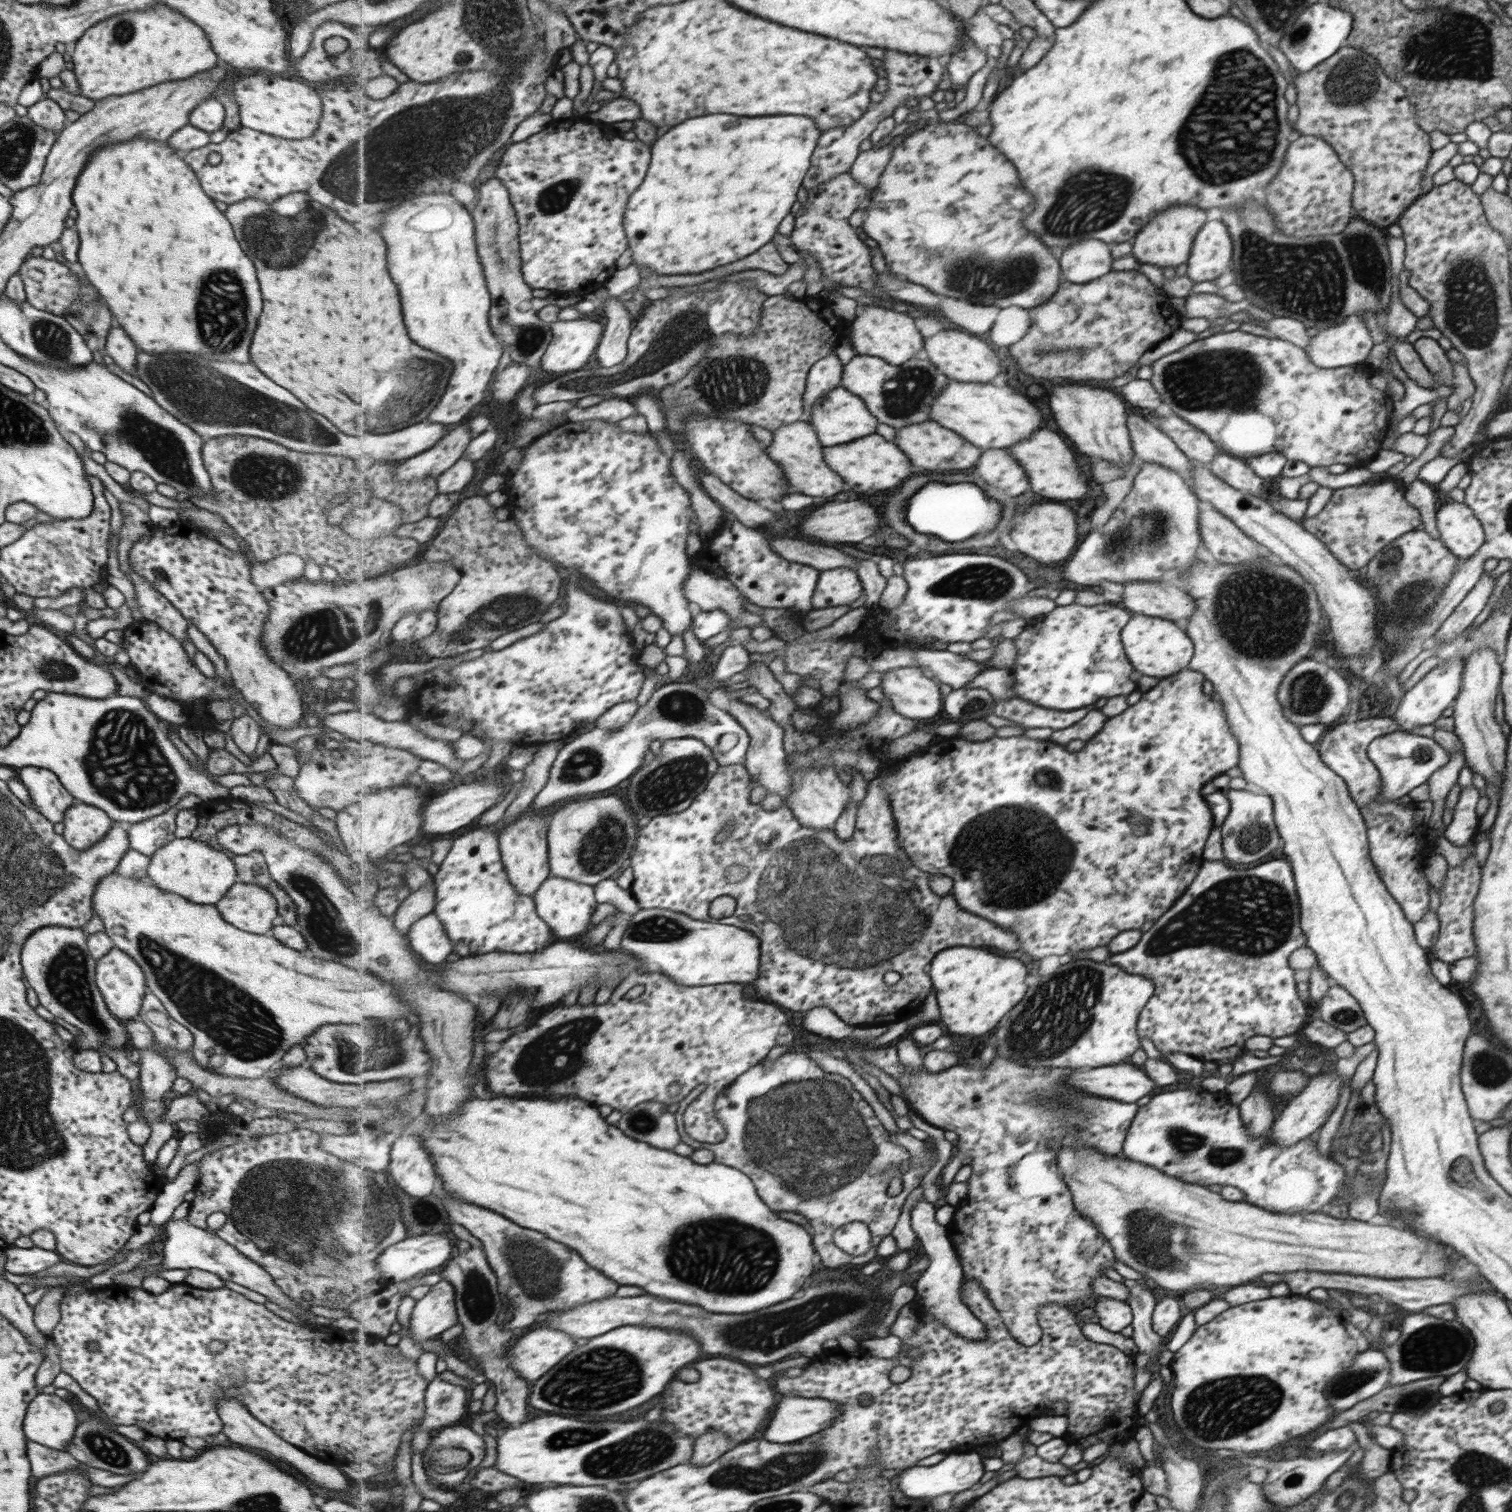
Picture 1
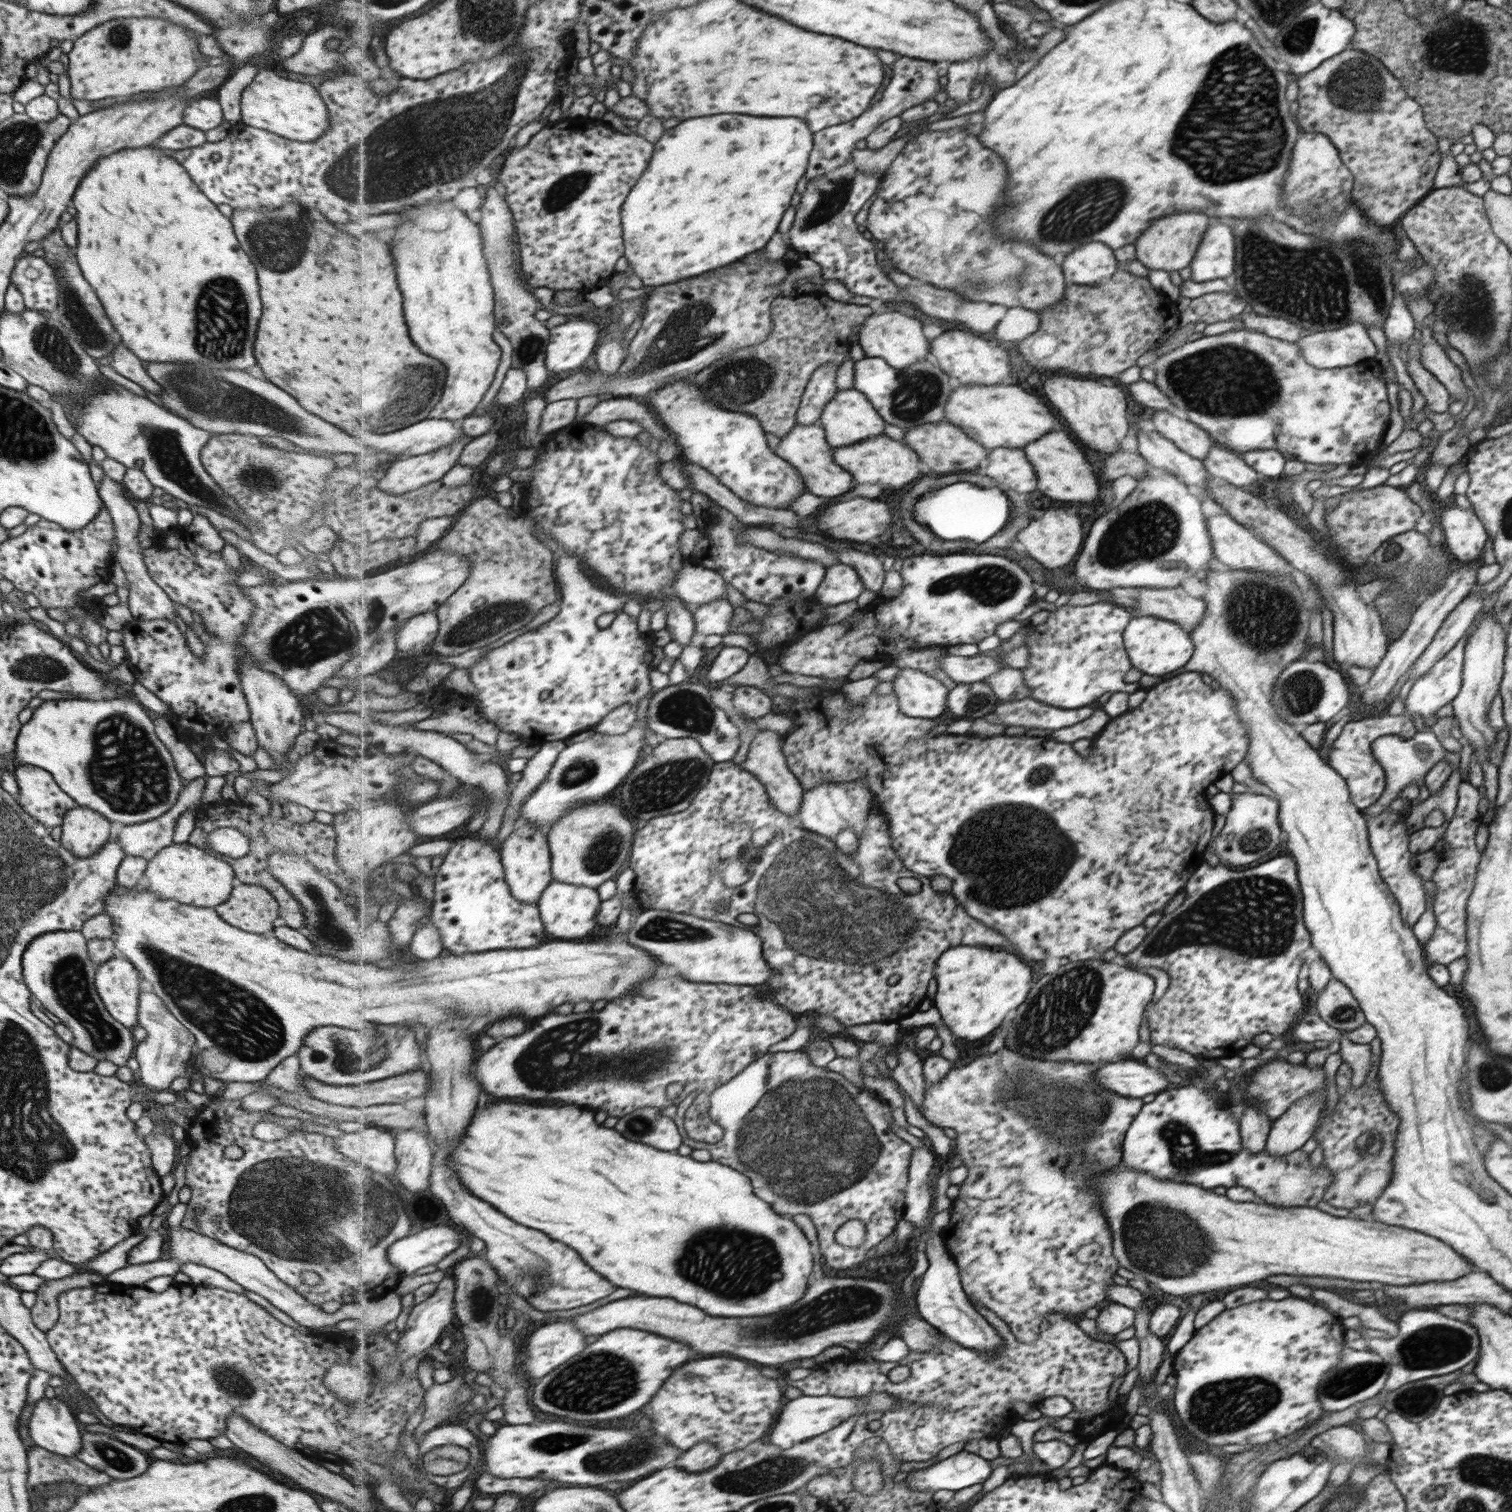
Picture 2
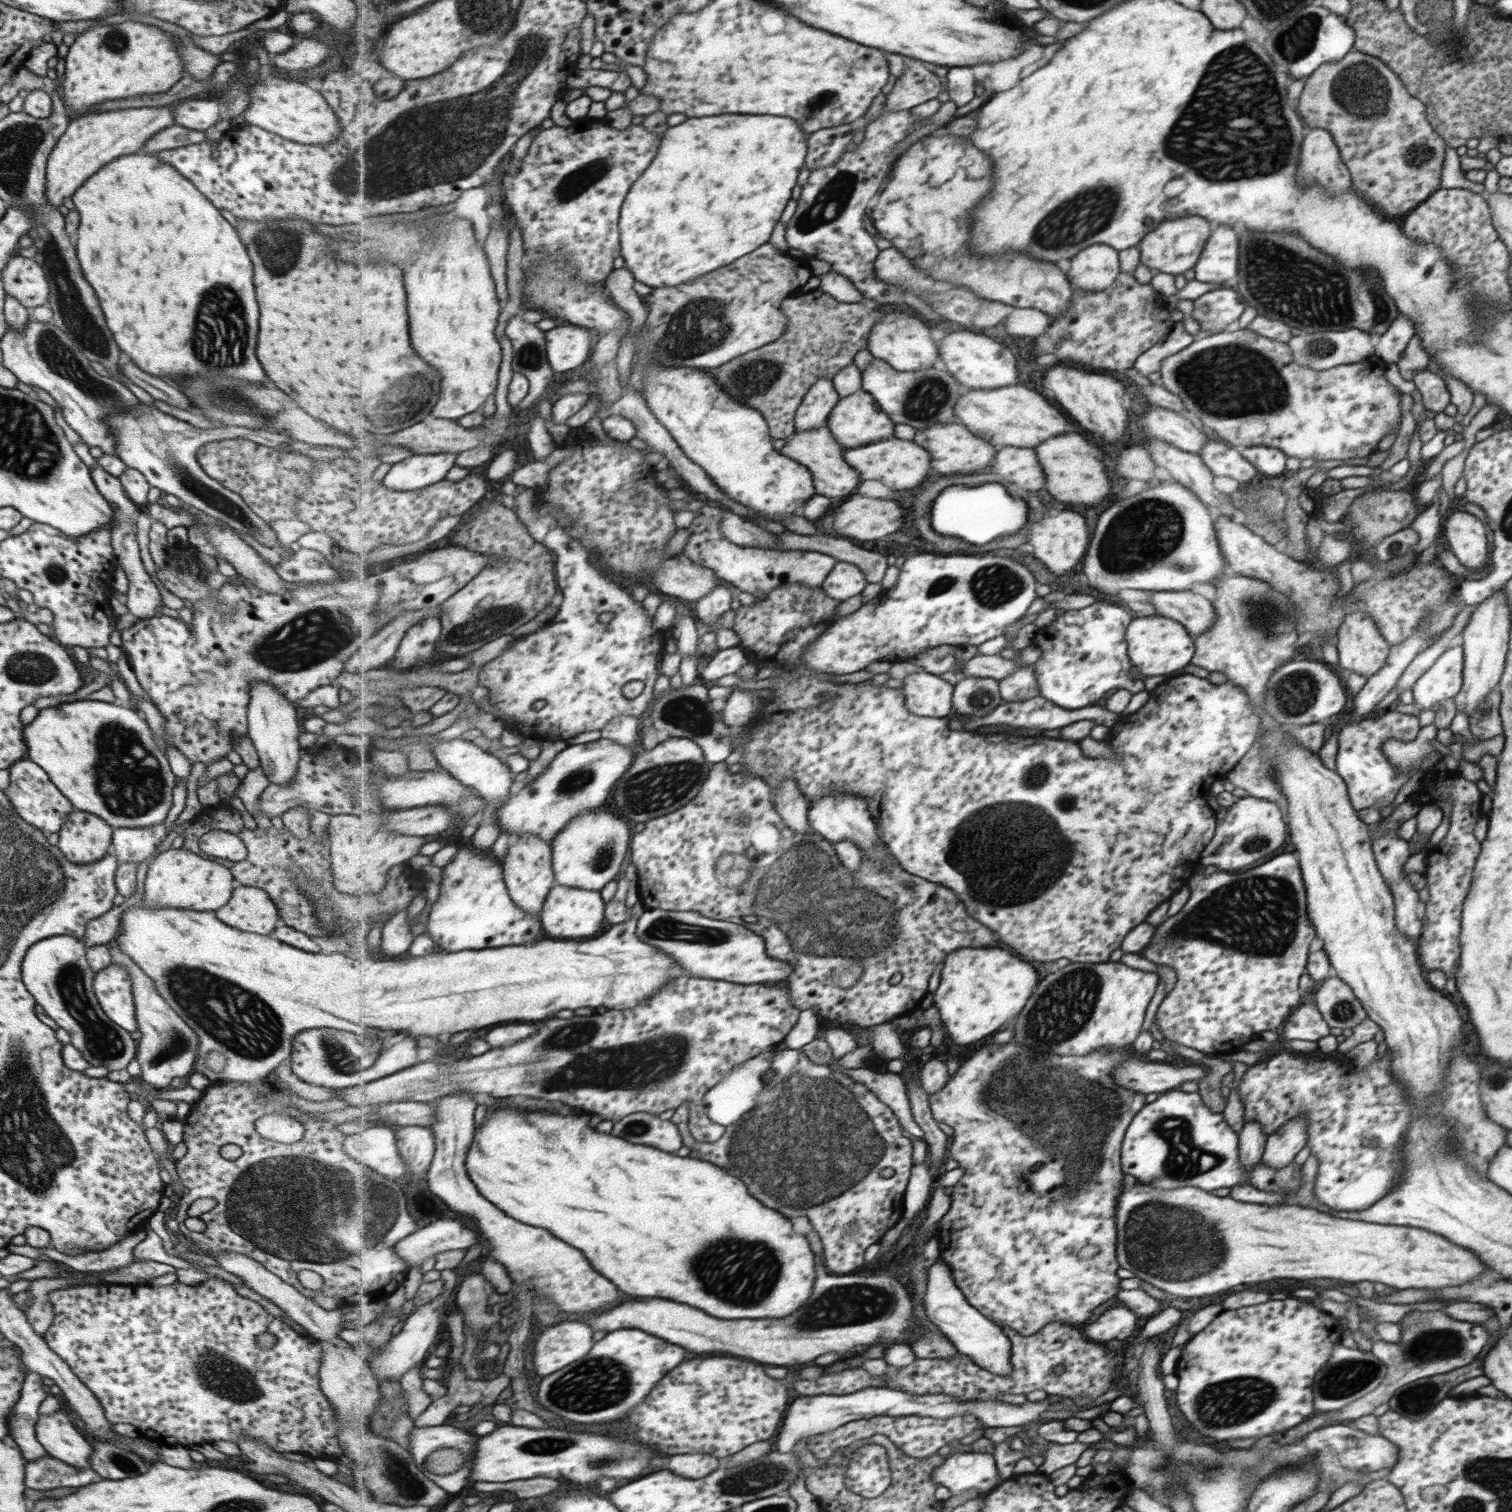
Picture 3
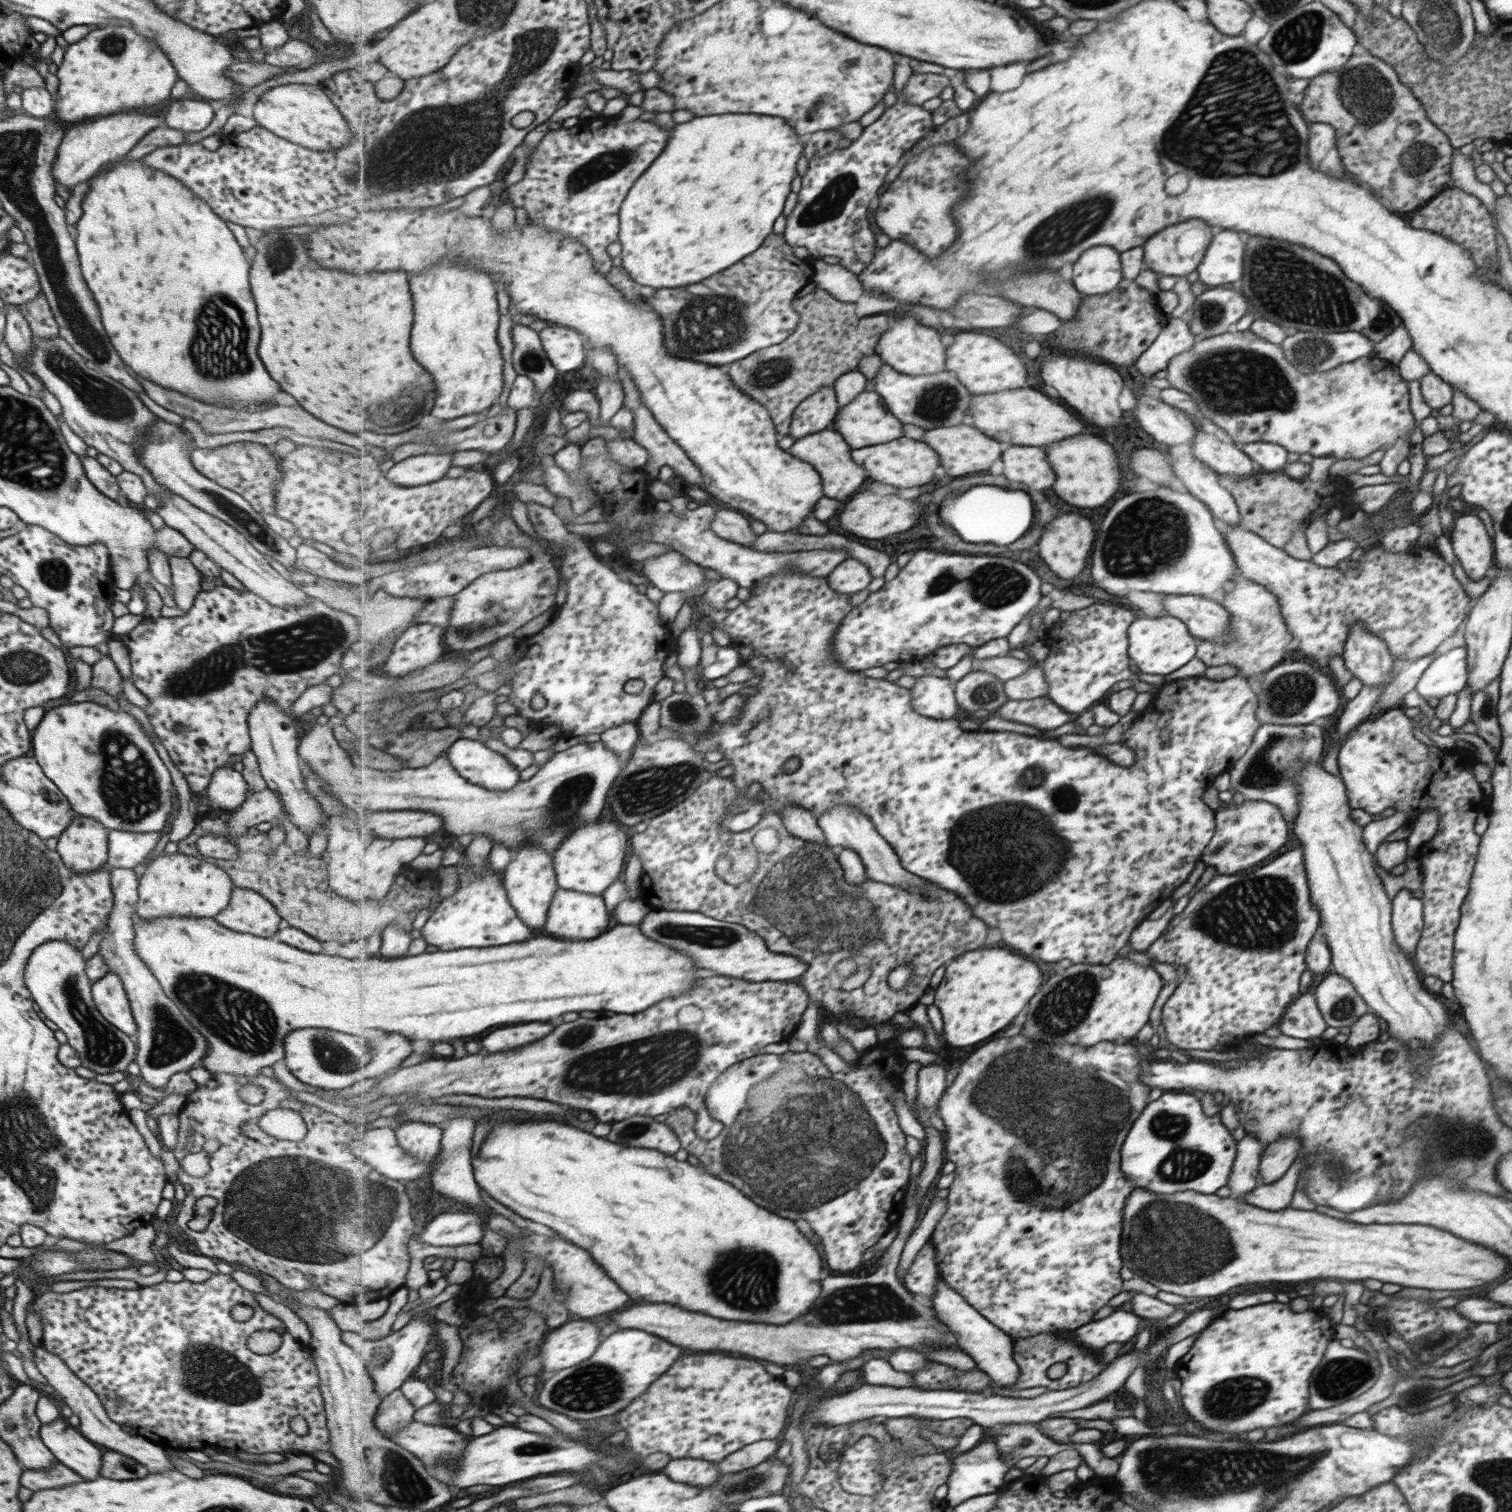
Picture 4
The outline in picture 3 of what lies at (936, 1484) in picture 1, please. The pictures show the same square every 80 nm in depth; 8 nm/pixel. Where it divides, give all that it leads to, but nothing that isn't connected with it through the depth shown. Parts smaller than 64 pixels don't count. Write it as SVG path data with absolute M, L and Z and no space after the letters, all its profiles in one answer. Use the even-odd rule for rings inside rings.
M954 1454L932 1472L932 1476L937 1484L948 1488L951 1496L971 1489L988 1494L1001 1484L1001 1473L994 1454Z

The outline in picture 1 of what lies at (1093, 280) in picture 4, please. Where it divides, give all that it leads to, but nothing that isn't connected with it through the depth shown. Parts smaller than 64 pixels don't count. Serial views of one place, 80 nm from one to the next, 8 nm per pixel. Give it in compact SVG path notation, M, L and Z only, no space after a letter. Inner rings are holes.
M1097 239L1075 242L1063 249L1059 258L1061 274L1073 284L1082 285L1112 271L1108 245Z

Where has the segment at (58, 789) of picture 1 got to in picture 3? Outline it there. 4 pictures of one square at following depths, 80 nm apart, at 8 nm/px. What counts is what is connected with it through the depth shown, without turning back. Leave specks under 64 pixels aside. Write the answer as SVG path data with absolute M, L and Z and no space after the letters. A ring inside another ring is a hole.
M25 758L15 761L7 770L9 786L3 792L18 816L26 823L33 825L35 829L39 829L45 836L52 832L58 832L74 808L49 780L47 773L34 762Z

